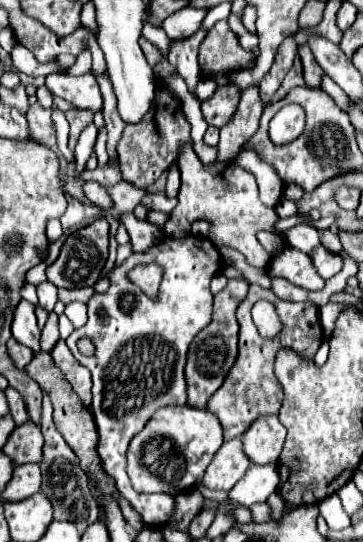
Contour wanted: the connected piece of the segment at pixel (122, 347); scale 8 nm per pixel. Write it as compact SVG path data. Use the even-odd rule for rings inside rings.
M164 236L160 238L148 252L142 254L132 254L126 258L120 266L112 268L108 272L110 278L110 288L104 294L94 294L88 302L88 322L74 330L68 338L66 344L74 358L86 366L92 372L92 414L98 424L98 454L102 458L102 466L106 472L116 480L116 486L122 494L122 498L128 500L128 504L140 514L142 522L148 526L164 526L168 518L174 512L175 494L140 494L130 486L130 478L126 474L126 450L132 442L132 438L146 426L146 422L152 418L152 414L170 404L186 404L186 378L184 378L184 366L186 366L186 354L188 346L194 340L194 336L210 324L212 318L212 292L210 292L210 280L220 272L220 252L216 246L202 236L184 236L184 238L170 238ZM142 262L154 262L164 268L164 278L160 286L158 300L150 300L138 286L134 286L128 280L128 272ZM82 336L88 336L96 352L94 356L82 356L76 348L76 340Z

